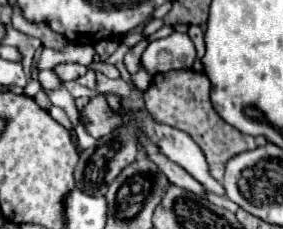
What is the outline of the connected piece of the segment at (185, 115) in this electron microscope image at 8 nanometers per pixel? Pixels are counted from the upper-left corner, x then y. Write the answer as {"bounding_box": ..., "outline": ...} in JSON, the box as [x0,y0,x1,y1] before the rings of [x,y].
{"bounding_box":[144,70,266,182],"outline":[[[170,70],[162,74],[152,76],[150,88],[144,92],[144,104],[146,112],[158,122],[158,124],[168,124],[172,128],[178,128],[186,134],[192,136],[192,140],[202,148],[210,174],[220,182],[224,176],[224,166],[226,162],[246,150],[254,150],[258,144],[266,144],[266,138],[254,138],[238,132],[230,124],[226,124],[212,108],[210,104],[210,80],[204,72],[196,70]]]}

